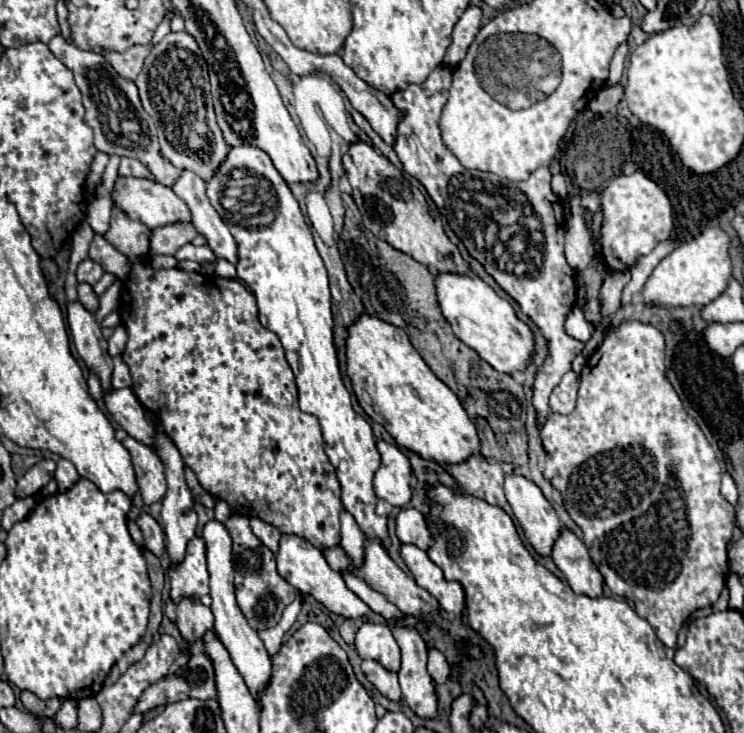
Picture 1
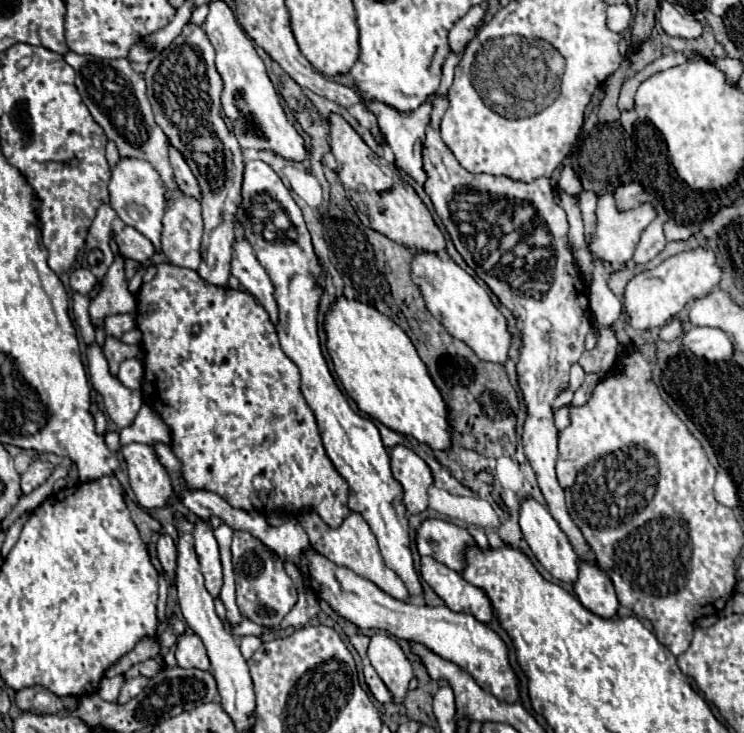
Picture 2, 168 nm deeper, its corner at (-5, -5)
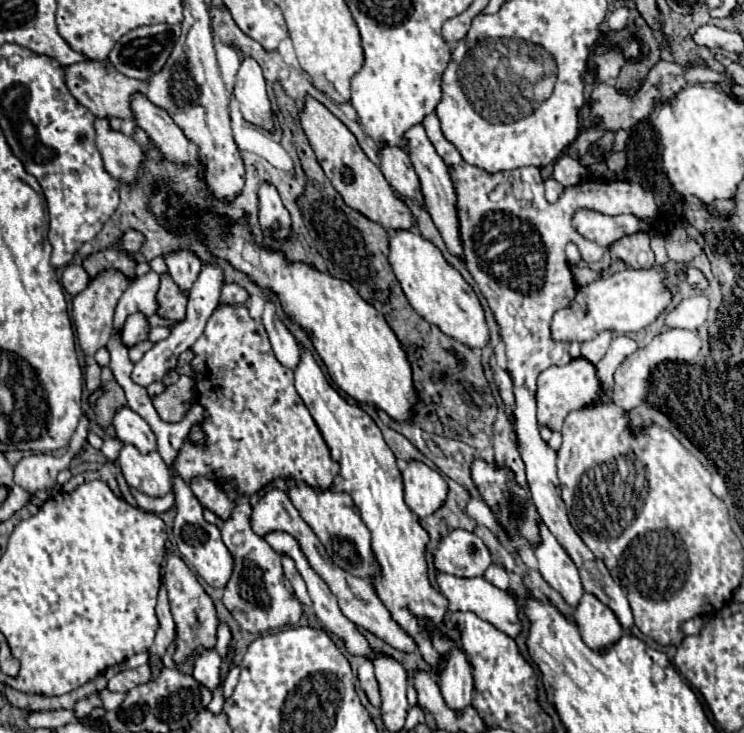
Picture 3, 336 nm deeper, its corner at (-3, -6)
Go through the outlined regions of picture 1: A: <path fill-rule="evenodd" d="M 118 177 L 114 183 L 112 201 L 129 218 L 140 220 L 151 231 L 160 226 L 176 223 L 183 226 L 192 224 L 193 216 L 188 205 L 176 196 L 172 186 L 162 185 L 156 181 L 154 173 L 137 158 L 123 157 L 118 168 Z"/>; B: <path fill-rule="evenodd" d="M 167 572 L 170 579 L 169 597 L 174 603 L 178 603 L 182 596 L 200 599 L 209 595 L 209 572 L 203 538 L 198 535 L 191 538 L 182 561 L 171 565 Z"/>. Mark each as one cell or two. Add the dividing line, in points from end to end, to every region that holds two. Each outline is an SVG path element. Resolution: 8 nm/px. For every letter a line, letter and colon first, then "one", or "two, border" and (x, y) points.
A: two, border (119, 178), (129, 176), (135, 178), (145, 177), (155, 181)
B: one

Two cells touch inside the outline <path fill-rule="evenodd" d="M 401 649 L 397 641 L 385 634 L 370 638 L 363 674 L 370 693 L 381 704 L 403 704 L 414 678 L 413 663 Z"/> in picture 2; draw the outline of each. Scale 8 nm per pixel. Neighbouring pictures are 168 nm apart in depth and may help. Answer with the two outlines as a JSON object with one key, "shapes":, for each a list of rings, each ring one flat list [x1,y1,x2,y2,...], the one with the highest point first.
{"shapes":[[[376,634,370,638,367,651,369,662,396,704,403,704,410,681,414,678,413,663,401,649,399,643,390,636]],[[366,660,365,667,363,669,363,674,365,676,364,680,369,688,370,693,376,701,379,701,381,704,392,702,391,692,388,692,387,687,381,681,379,675,377,675,374,667,372,667,369,660]]]}

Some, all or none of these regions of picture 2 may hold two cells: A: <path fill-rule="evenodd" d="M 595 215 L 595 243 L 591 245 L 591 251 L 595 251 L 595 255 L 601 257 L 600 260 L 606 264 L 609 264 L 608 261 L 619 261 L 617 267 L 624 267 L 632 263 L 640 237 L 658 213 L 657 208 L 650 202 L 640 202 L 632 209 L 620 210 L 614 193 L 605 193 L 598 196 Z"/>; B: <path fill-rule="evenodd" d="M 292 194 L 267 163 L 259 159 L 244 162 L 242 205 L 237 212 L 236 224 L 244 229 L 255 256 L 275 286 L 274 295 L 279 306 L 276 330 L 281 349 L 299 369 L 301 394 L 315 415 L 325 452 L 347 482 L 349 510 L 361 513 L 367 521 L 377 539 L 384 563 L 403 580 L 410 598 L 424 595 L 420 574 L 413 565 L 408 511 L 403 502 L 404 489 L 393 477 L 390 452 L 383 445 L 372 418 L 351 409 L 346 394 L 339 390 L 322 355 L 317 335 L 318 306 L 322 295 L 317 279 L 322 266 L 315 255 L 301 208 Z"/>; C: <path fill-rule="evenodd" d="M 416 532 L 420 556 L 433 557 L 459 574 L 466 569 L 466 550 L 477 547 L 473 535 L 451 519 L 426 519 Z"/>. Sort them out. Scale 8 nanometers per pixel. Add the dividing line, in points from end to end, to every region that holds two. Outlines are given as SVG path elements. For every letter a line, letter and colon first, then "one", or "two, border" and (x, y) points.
A: one
B: one
C: one

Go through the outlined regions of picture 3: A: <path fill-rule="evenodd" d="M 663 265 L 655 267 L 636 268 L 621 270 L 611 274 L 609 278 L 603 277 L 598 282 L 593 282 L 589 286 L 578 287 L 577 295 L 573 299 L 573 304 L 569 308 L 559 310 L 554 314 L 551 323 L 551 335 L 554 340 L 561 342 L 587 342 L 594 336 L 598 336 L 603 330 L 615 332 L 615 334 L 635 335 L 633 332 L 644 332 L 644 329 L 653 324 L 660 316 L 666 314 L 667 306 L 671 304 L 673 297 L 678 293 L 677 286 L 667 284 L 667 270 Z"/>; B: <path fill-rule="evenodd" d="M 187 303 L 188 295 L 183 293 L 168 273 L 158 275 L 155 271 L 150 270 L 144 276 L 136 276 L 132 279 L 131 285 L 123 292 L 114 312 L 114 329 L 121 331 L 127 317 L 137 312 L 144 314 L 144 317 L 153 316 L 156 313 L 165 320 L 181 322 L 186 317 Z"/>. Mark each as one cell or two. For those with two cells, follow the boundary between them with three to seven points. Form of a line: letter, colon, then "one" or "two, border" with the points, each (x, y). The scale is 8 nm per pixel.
A: one
B: two, border (160, 275), (155, 294), (156, 312)

